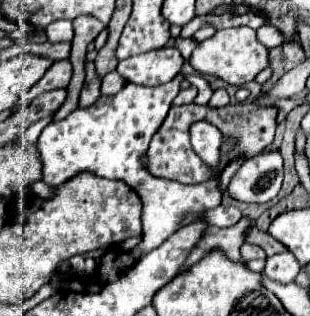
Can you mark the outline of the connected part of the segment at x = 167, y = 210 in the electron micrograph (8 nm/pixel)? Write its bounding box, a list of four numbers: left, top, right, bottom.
[38,47,222,259]

